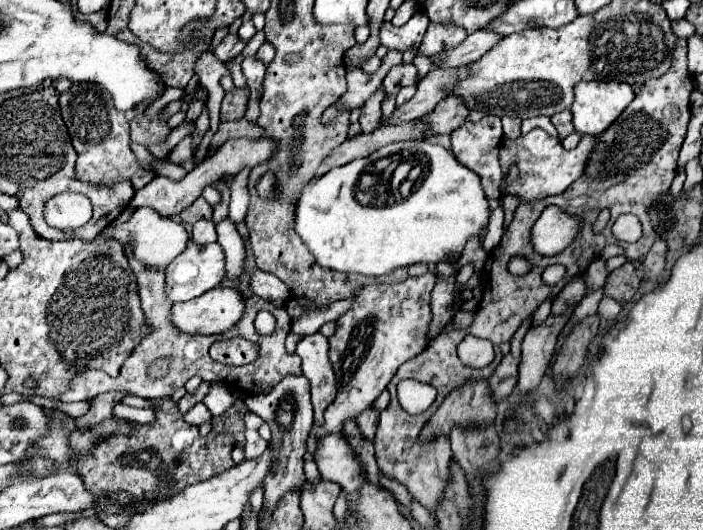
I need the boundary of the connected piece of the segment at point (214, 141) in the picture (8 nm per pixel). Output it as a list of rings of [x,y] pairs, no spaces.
[[[246,119],[228,121],[228,123],[222,121],[222,123],[218,125],[218,131],[212,135],[206,153],[220,149],[228,139],[234,139],[234,137],[250,137],[250,139],[258,139],[260,135],[262,135],[262,129],[260,129],[258,125],[254,125],[254,123],[248,123]]]

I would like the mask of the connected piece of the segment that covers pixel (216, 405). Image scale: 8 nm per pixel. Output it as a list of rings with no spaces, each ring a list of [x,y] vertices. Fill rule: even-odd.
[[[222,381],[220,383],[212,383],[208,395],[204,397],[204,403],[206,403],[206,407],[210,409],[212,415],[226,413],[234,401],[236,399],[234,399],[230,387],[226,383],[222,383]]]

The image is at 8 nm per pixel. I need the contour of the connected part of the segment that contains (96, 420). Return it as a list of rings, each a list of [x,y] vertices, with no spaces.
[[[108,391],[102,395],[96,395],[94,399],[90,399],[90,409],[76,419],[76,429],[78,431],[86,431],[86,429],[94,429],[96,425],[100,425],[106,419],[114,417],[114,405],[118,405],[128,393],[122,391]]]

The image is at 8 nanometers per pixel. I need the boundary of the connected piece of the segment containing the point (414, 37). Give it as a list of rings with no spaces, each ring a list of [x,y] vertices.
[[[422,9],[416,11],[414,17],[404,27],[394,27],[392,23],[384,21],[382,31],[380,31],[382,45],[386,45],[388,49],[398,49],[398,51],[406,51],[410,47],[420,47],[424,33],[428,29],[428,23],[430,23],[430,19]]]

